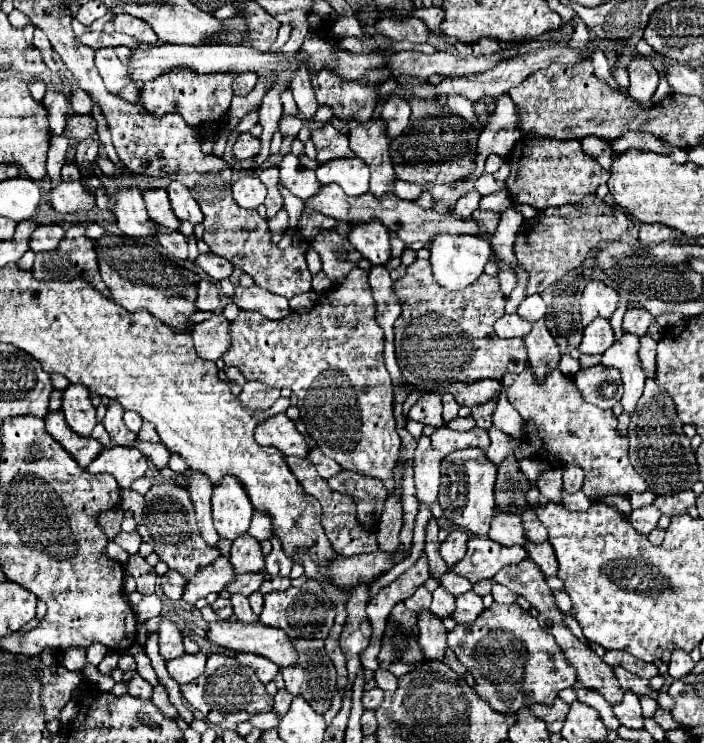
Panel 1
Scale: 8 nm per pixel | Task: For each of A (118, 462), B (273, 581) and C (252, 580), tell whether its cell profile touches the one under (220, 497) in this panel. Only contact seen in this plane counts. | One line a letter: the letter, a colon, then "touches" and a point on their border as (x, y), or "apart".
A: apart
B: apart
C: apart

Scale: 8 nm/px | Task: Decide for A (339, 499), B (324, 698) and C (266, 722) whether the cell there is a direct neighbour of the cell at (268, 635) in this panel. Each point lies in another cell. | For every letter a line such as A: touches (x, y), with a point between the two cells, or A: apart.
A: apart
B: touches (297, 656)
C: apart

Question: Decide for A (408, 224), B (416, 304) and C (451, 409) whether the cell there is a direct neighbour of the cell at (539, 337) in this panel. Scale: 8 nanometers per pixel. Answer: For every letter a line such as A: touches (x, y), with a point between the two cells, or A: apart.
A: apart
B: touches (527, 350)
C: apart

